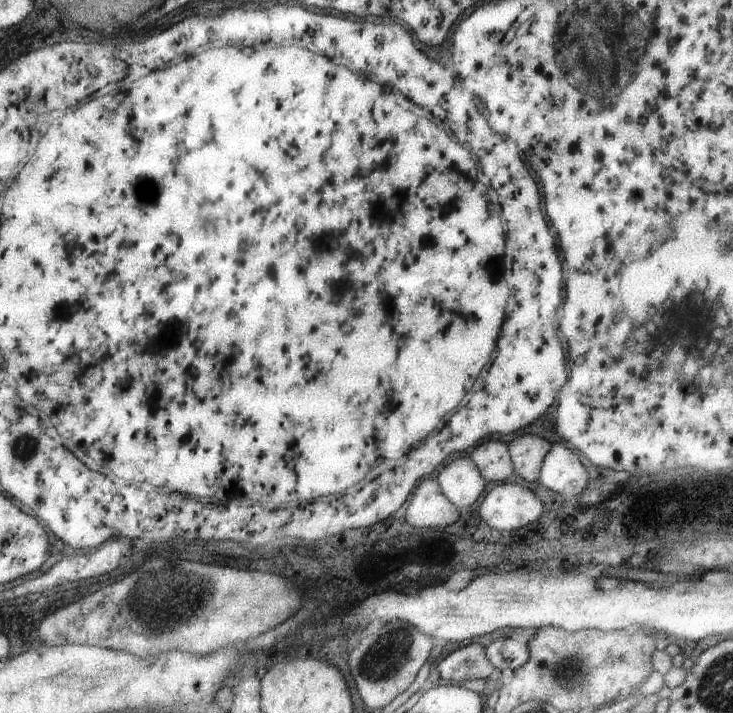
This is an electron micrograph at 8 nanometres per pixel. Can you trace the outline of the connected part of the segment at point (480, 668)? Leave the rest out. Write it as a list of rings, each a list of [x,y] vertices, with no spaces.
[[[479,643],[459,648],[448,655],[437,667],[439,674],[446,680],[466,682],[470,679],[484,679],[494,672],[496,666],[486,654],[486,649]]]

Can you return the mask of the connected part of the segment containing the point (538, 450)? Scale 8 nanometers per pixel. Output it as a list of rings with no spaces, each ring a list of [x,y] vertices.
[[[524,434],[510,442],[510,452],[513,454],[516,474],[526,482],[536,482],[540,476],[540,468],[546,453],[550,450],[550,442],[540,436]]]

